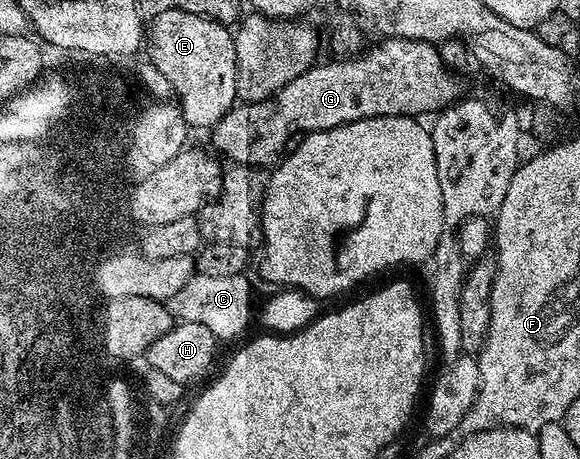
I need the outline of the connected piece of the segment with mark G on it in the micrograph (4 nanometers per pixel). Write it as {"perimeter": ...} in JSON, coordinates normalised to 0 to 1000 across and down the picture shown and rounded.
{"perimeter":[[[669,81],[659,83],[655,92],[652,102],[631,100],[621,115],[609,115],[600,124],[581,124],[588,129],[578,131],[576,137],[548,135],[516,168],[509,168],[509,176],[488,185],[488,194],[481,194],[453,220],[402,231],[364,279],[369,320],[366,327],[383,340],[388,336],[402,355],[417,355],[422,368],[433,368],[426,364],[464,368],[486,344],[488,331],[500,318],[498,301],[503,294],[517,296],[521,290],[536,285],[562,285],[593,268],[655,251],[726,255],[731,253],[731,242],[759,246],[797,214],[793,176],[767,148],[767,137],[753,113],[759,109],[748,96],[731,94],[726,85]]]}

